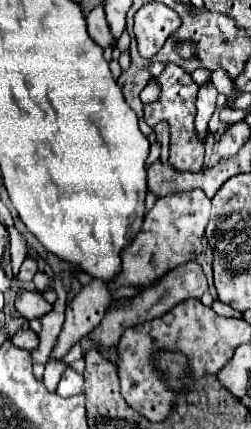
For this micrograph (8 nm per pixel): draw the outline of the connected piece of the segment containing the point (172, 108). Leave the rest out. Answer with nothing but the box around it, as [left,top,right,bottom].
[144,63,204,173]

